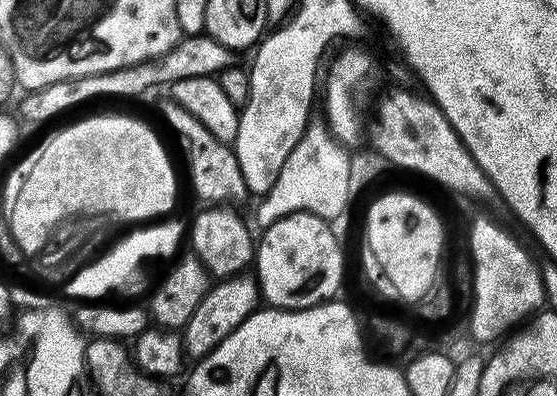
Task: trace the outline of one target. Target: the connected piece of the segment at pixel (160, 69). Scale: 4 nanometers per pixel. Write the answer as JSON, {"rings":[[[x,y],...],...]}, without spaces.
{"rings":[[[200,34],[197,36],[183,36],[179,43],[156,60],[146,60],[140,64],[134,64],[128,68],[122,68],[116,72],[106,72],[96,76],[82,76],[76,80],[62,80],[53,82],[44,88],[37,88],[26,93],[27,96],[19,104],[18,115],[28,120],[31,124],[43,124],[86,100],[95,100],[98,96],[139,96],[158,84],[170,86],[176,84],[181,78],[201,78],[202,76],[215,76],[232,67],[232,49],[221,46],[211,36]]]}

